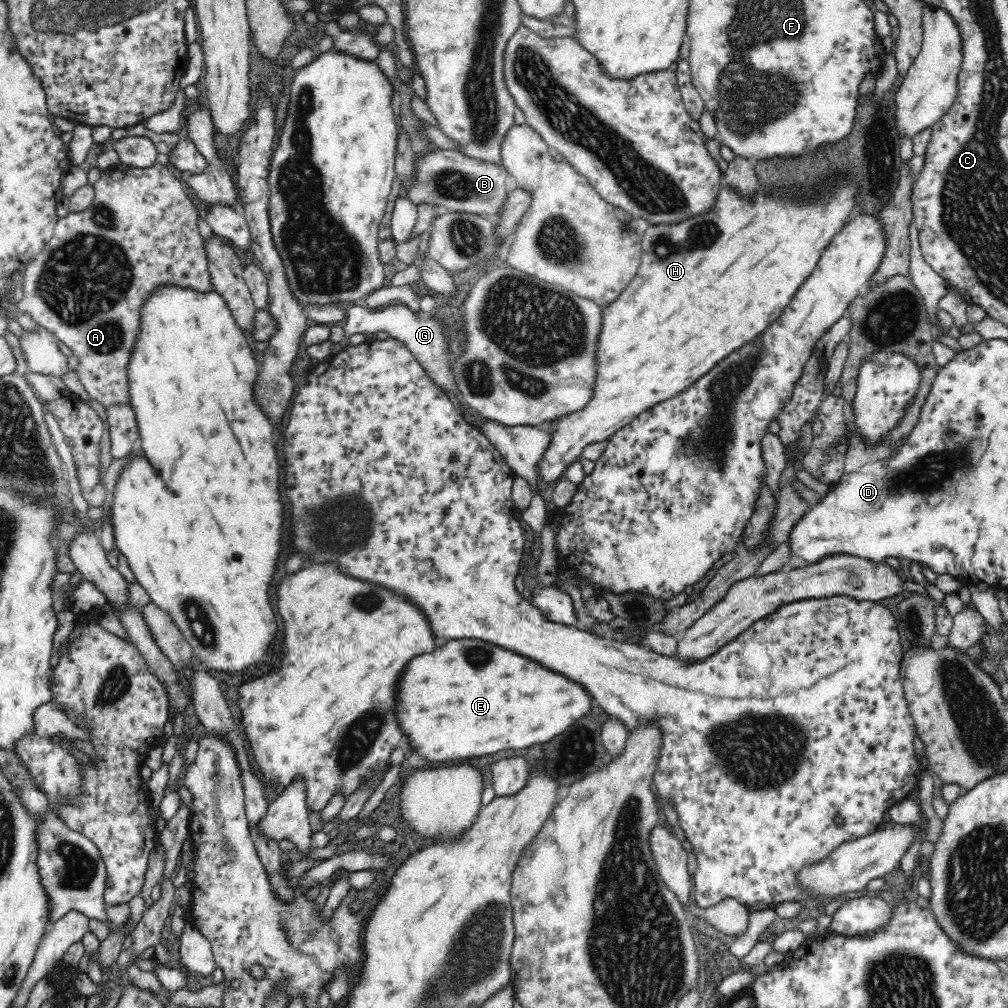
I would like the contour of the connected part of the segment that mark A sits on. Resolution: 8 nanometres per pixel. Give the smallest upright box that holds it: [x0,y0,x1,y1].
[17,163,213,408]

